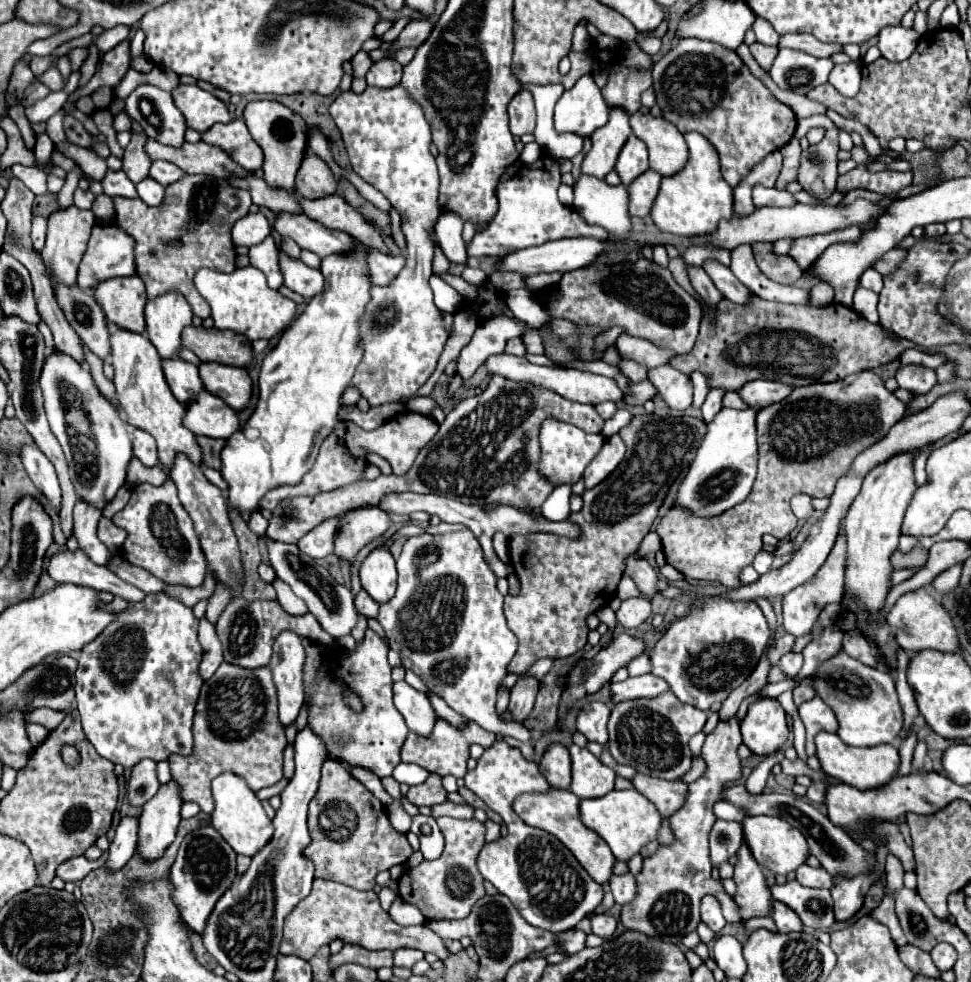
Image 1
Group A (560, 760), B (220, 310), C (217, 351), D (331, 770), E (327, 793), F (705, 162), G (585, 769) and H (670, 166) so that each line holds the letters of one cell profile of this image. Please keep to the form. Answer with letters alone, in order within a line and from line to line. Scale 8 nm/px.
A
B
C
D E
F
G
H

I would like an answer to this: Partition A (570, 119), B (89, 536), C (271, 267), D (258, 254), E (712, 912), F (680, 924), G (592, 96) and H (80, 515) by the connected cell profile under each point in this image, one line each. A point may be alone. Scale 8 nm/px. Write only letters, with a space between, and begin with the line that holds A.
A G
B H
C D
E
F

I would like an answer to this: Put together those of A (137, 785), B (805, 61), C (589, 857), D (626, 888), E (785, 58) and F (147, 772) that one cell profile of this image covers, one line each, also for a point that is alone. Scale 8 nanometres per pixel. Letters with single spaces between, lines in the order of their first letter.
A F
B E
C
D

